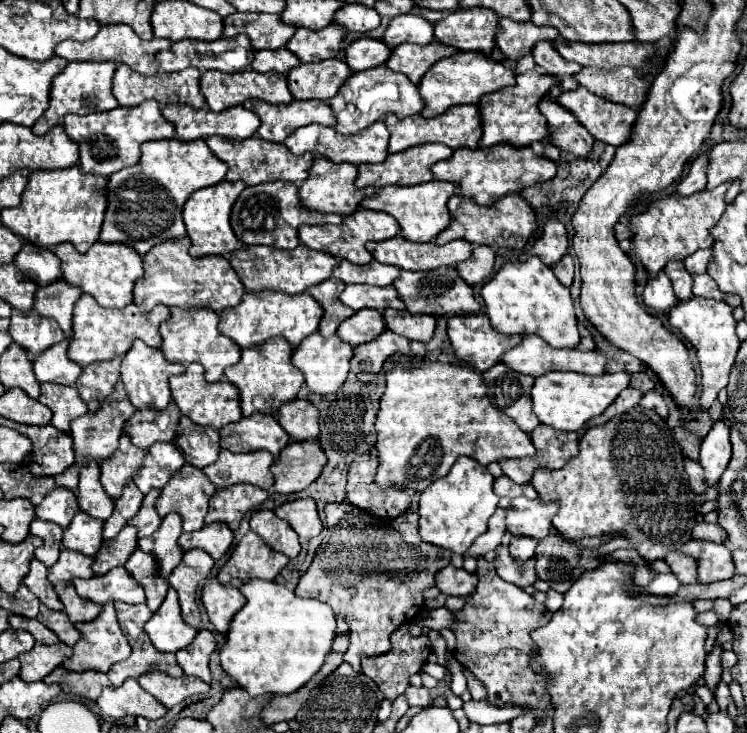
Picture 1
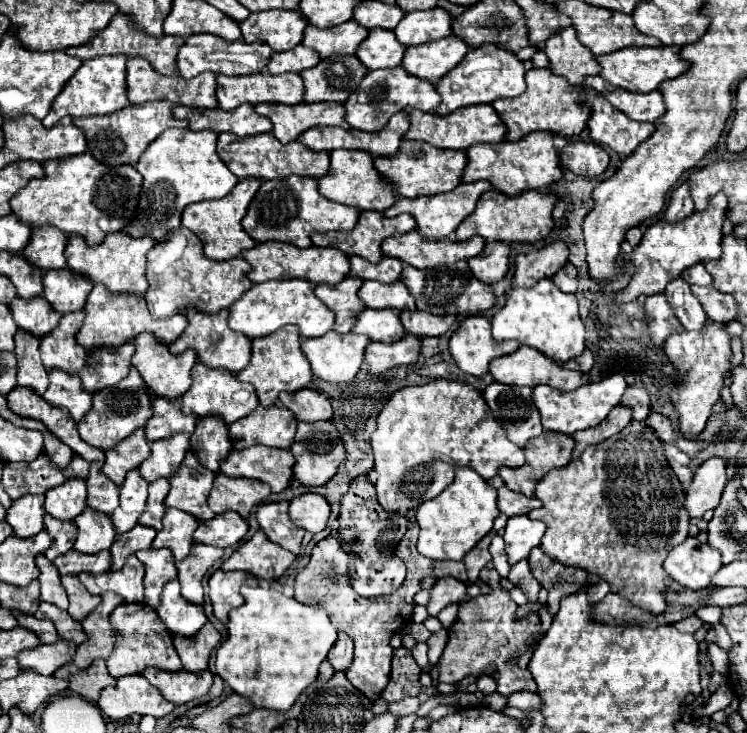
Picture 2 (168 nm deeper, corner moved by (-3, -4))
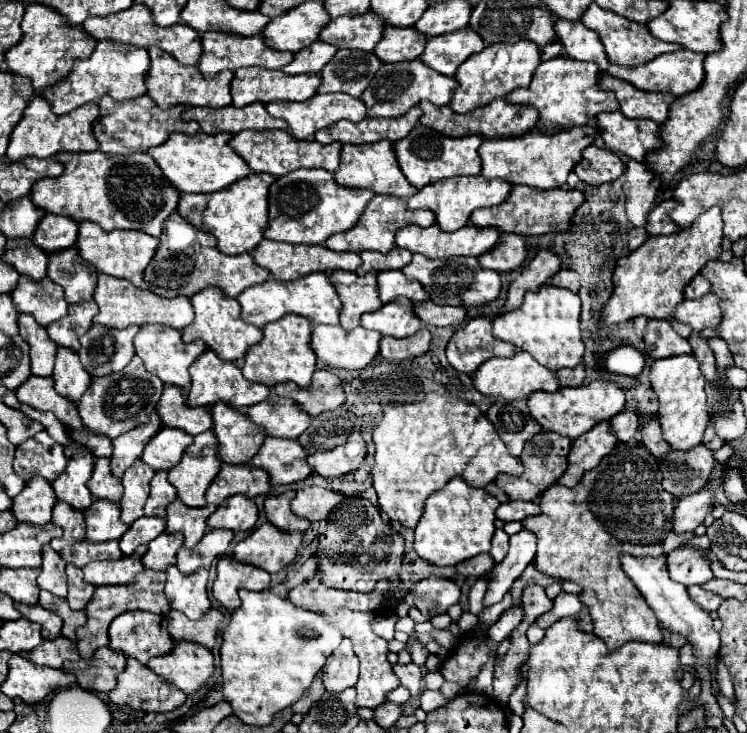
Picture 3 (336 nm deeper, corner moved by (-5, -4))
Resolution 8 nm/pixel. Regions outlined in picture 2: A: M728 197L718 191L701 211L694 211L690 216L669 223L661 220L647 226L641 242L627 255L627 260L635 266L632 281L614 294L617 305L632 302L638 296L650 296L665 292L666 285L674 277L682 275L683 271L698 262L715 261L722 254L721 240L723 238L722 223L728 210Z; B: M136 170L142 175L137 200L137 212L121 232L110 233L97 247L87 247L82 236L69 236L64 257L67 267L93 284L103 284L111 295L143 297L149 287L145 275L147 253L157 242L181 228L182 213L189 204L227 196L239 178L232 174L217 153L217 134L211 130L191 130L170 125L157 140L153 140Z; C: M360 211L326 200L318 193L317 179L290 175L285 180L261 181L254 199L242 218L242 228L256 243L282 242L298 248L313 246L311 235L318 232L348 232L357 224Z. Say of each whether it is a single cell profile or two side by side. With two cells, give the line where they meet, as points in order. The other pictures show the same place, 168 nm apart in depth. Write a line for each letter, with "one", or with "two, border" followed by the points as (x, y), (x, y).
A: one
B: two, border (121, 231), (126, 235), (134, 237), (149, 236), (155, 242)
C: one

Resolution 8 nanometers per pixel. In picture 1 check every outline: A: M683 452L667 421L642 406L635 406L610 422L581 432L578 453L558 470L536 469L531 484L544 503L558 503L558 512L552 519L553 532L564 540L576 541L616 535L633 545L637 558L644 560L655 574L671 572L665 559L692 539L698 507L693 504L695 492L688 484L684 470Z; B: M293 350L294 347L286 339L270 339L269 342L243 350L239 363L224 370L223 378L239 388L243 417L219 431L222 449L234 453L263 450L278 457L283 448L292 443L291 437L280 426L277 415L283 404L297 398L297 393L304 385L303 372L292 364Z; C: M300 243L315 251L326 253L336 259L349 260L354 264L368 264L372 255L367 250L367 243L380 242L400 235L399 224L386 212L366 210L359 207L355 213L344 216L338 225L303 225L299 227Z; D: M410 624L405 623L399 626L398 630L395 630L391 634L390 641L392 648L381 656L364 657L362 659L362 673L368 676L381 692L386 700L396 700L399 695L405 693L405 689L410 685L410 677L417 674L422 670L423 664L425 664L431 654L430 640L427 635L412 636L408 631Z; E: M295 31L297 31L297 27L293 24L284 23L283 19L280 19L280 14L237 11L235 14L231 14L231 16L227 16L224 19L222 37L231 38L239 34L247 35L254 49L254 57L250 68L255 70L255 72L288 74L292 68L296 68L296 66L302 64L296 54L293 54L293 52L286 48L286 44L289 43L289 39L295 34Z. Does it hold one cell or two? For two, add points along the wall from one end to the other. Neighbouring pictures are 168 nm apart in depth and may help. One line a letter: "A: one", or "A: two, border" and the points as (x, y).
A: one
B: two, border (276, 416), (254, 411), (243, 417)
C: one
D: one
E: two, border (285, 47), (264, 48), (254, 51)

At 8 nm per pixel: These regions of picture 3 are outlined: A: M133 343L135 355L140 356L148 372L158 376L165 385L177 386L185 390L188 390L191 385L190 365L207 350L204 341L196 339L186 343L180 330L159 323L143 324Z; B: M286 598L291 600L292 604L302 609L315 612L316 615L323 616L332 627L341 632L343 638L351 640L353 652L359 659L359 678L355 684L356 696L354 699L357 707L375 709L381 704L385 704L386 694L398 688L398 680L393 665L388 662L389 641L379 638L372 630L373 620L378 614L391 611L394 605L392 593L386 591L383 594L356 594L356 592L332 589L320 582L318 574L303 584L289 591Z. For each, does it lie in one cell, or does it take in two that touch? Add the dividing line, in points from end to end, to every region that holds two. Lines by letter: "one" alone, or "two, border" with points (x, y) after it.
A: one
B: one

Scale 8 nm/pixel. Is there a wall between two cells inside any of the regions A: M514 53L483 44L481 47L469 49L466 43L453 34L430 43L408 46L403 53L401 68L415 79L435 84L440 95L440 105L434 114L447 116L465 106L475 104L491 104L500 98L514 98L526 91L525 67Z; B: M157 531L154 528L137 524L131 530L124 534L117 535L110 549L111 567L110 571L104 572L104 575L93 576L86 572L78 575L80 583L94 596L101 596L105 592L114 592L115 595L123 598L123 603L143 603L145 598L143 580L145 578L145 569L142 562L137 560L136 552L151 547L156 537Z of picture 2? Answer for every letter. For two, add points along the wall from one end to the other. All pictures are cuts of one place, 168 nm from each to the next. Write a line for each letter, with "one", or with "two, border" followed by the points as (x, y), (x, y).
A: two, border (469, 49), (461, 60), (435, 85)
B: two, border (134, 555), (132, 554), (122, 567), (110, 571)

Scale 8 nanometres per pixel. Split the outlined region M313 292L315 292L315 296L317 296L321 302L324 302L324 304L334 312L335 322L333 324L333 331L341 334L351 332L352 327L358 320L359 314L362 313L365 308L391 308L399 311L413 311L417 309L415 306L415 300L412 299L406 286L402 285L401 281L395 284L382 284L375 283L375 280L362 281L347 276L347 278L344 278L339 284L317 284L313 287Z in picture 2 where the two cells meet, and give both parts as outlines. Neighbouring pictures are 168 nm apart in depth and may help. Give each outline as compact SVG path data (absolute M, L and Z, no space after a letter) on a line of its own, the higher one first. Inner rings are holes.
M347 276L339 284L317 284L313 287L315 296L334 312L333 331L350 333L356 324L359 314L365 309L357 293L362 284L362 280Z
M375 280L363 281L362 287L358 289L357 293L365 308L391 308L399 311L417 309L415 300L412 299L401 281L395 284L375 283Z

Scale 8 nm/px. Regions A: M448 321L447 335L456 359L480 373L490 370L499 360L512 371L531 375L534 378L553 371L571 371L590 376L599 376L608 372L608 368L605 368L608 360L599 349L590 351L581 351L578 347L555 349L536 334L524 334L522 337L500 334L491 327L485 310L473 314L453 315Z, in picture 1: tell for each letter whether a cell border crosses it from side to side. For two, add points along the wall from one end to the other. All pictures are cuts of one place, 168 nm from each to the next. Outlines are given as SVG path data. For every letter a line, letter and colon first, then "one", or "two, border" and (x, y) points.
A: two, border (522, 337), (518, 344), (507, 349), (499, 359)

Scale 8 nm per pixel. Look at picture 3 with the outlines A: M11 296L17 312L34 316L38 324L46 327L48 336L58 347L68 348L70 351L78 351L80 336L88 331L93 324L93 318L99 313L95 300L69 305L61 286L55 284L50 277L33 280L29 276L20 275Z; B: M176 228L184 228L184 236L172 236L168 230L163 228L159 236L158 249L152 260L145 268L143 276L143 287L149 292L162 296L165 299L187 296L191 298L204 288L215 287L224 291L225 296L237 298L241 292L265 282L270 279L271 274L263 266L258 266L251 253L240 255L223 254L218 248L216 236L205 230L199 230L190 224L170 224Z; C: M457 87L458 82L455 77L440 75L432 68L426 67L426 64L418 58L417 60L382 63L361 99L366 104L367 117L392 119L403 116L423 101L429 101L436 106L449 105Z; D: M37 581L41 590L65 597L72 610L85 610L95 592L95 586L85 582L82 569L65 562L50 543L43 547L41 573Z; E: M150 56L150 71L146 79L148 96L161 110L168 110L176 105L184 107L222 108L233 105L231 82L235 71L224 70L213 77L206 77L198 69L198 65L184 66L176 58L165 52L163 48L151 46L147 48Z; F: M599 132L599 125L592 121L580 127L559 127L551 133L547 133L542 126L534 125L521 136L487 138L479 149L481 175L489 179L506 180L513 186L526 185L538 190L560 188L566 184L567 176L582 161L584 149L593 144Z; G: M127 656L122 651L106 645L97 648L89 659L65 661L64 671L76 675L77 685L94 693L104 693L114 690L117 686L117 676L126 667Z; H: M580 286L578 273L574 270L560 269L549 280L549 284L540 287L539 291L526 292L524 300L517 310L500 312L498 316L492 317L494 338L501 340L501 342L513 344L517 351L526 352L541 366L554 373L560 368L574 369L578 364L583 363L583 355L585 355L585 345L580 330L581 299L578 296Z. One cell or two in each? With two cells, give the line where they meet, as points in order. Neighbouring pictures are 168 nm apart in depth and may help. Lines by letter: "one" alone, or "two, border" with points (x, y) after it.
A: two, border (69, 305), (64, 315), (55, 319), (47, 327)
B: one
C: one
D: two, border (67, 563), (64, 566), (66, 596)
E: one
F: one
G: one
H: two, border (549, 282), (552, 286), (566, 288), (577, 293)

